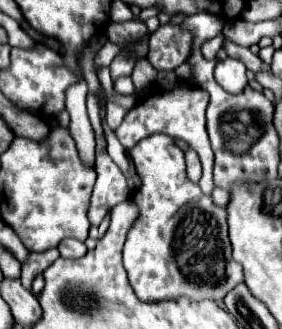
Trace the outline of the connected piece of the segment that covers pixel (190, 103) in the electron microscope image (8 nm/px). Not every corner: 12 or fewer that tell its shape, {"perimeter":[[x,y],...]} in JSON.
{"perimeter":[[179,83],[137,103],[115,131],[125,149],[165,133],[197,151],[213,191],[209,93]]}

